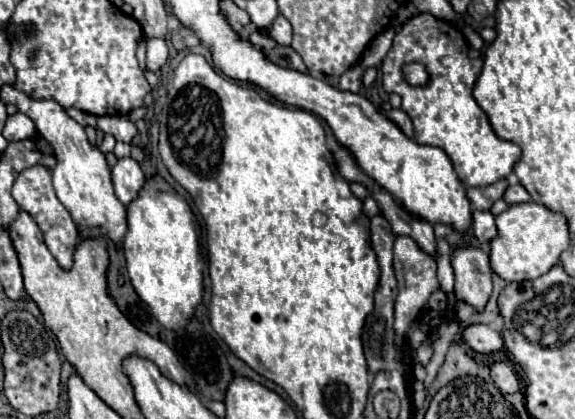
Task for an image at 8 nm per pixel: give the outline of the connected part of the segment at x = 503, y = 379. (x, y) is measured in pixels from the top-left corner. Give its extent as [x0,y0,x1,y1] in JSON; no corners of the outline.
[491,362,519,396]

